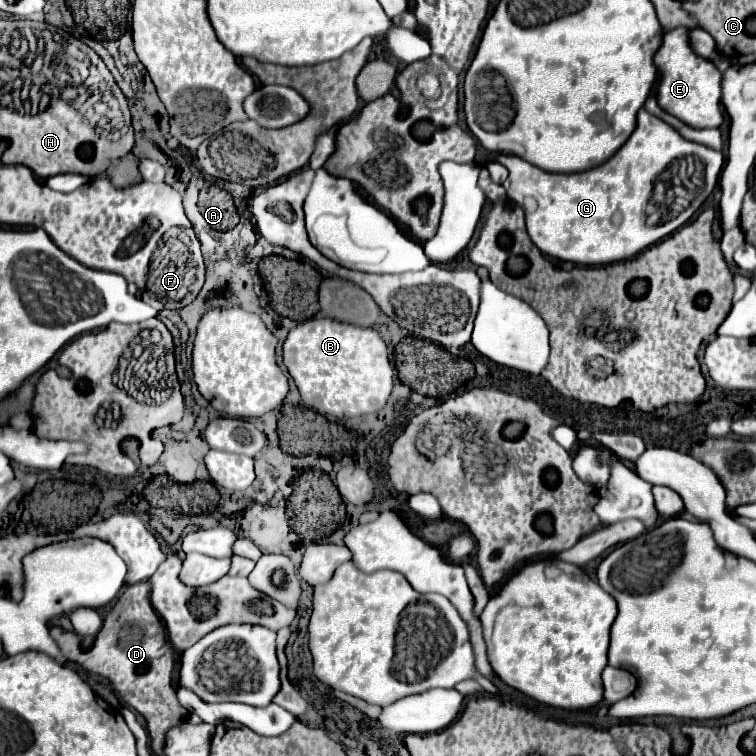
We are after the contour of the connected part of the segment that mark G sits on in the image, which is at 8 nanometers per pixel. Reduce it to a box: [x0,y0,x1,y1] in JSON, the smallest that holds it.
[498,109,722,265]

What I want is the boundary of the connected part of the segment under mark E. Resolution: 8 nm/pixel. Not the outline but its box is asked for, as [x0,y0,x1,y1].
[654,27,722,127]

